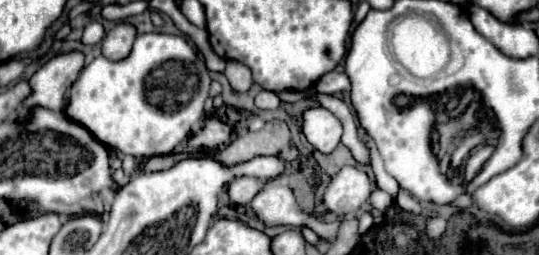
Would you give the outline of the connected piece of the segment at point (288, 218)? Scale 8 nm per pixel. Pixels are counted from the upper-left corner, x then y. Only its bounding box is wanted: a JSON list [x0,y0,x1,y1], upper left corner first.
[250,183,344,239]

